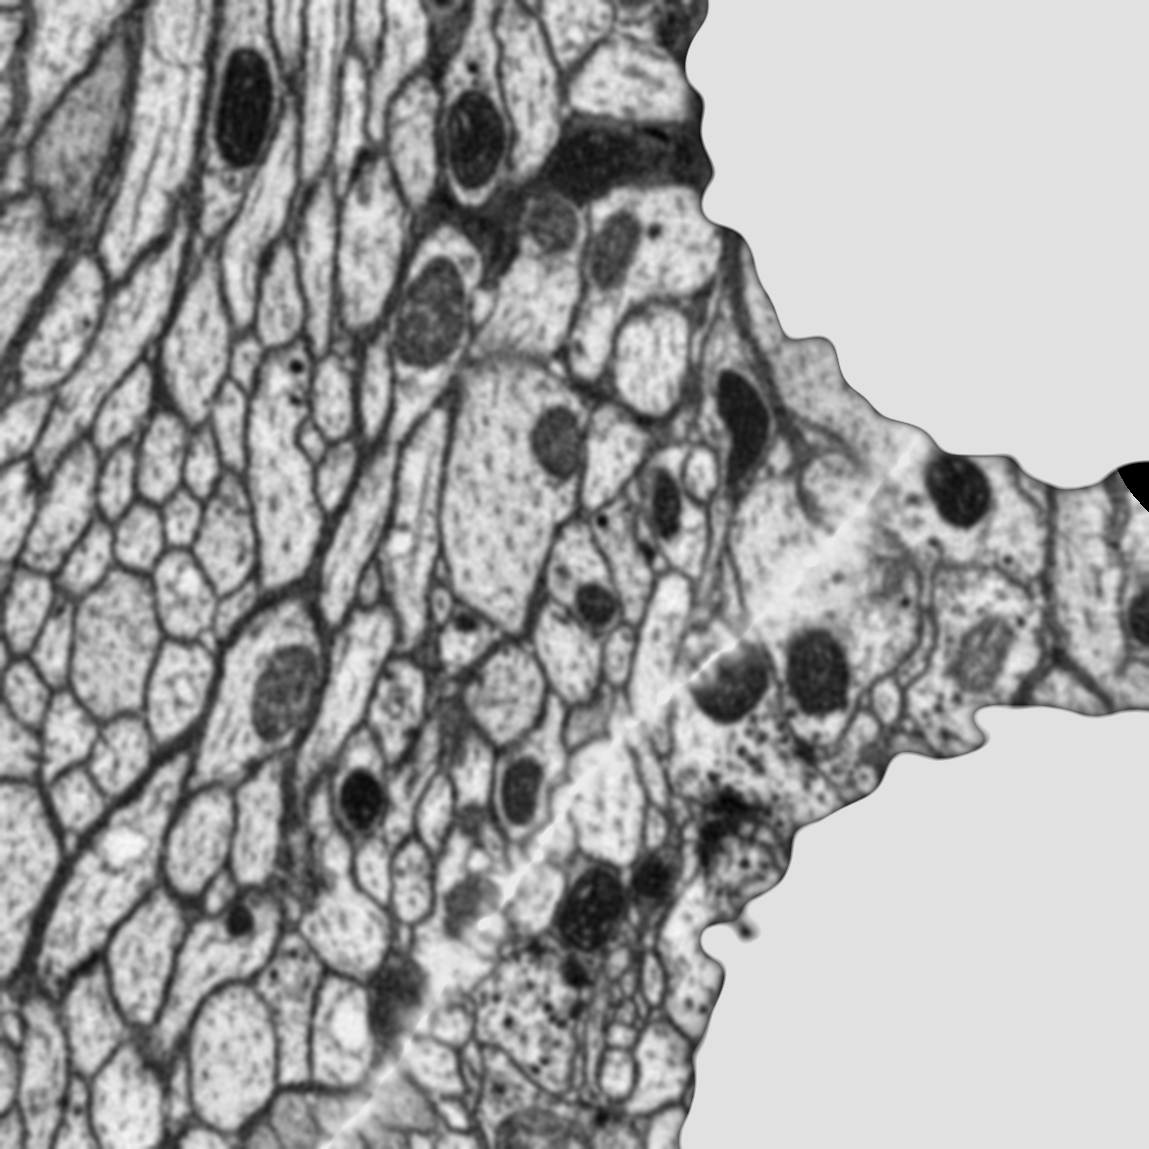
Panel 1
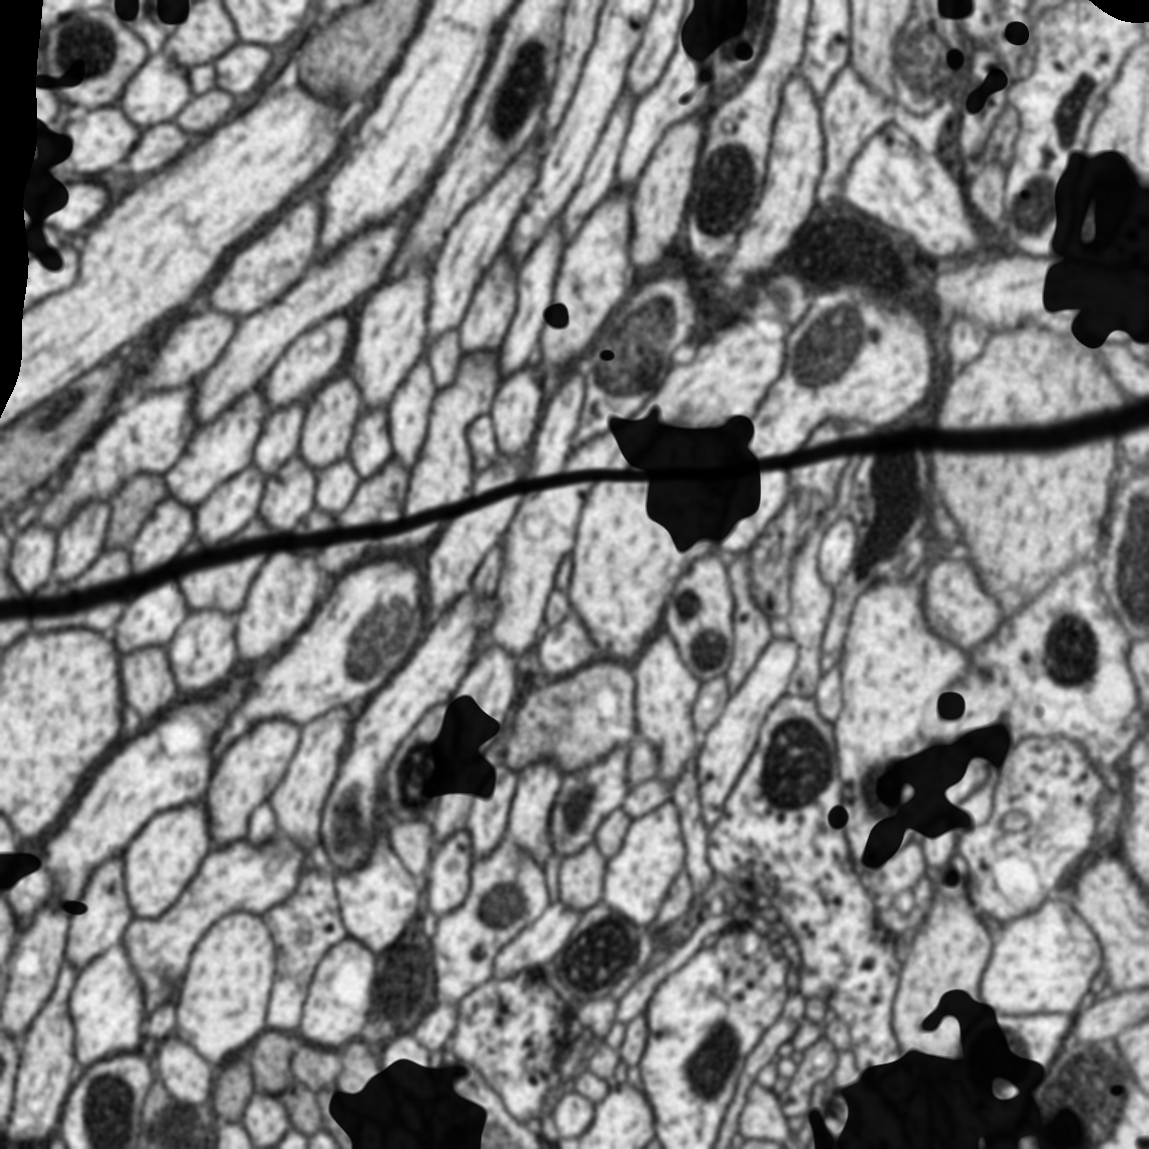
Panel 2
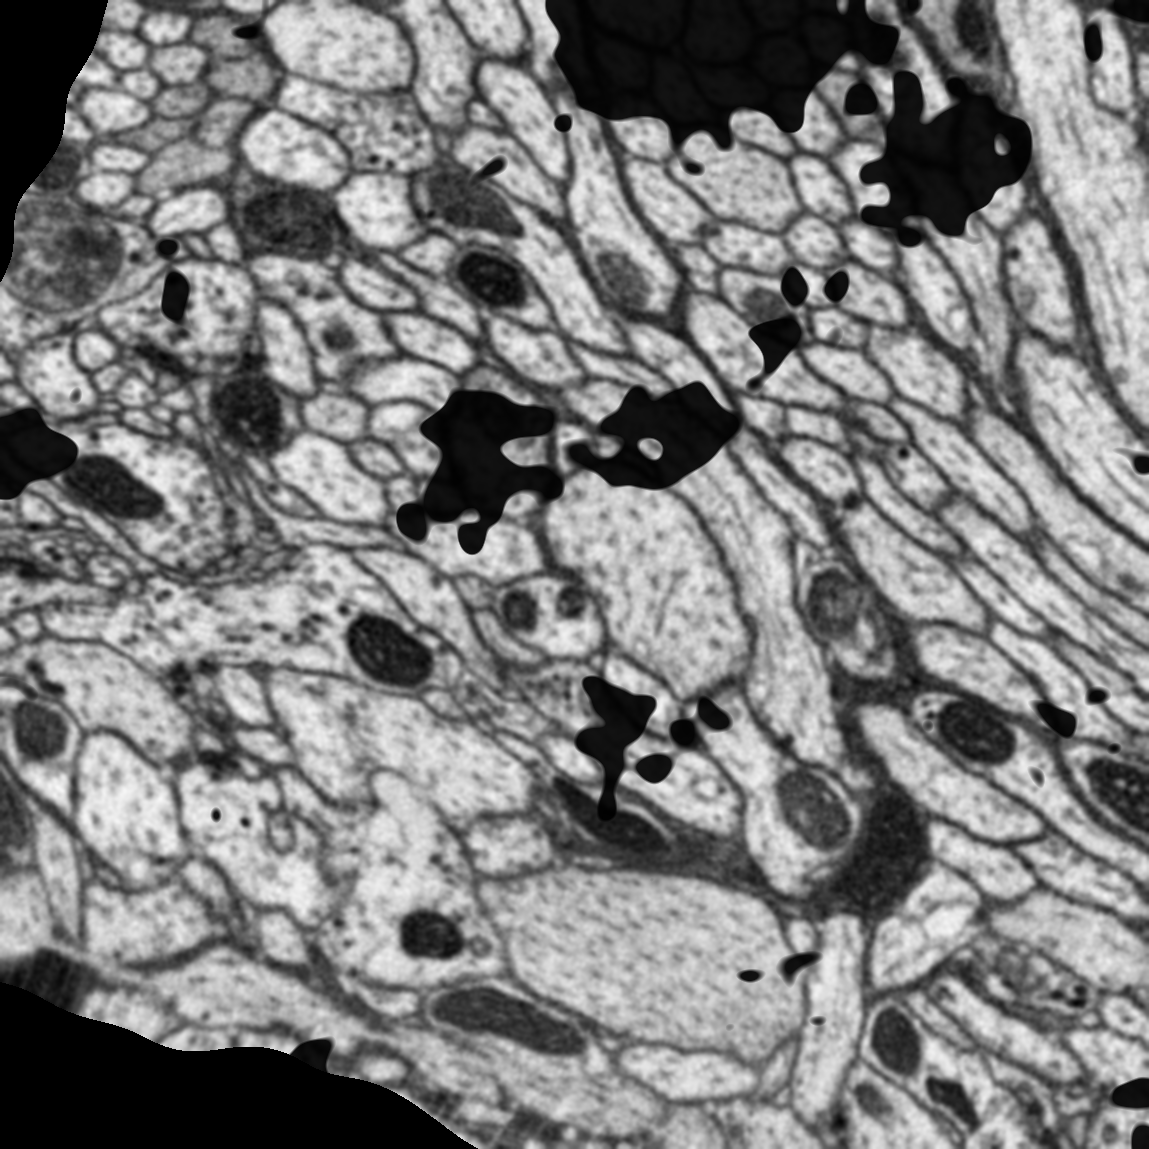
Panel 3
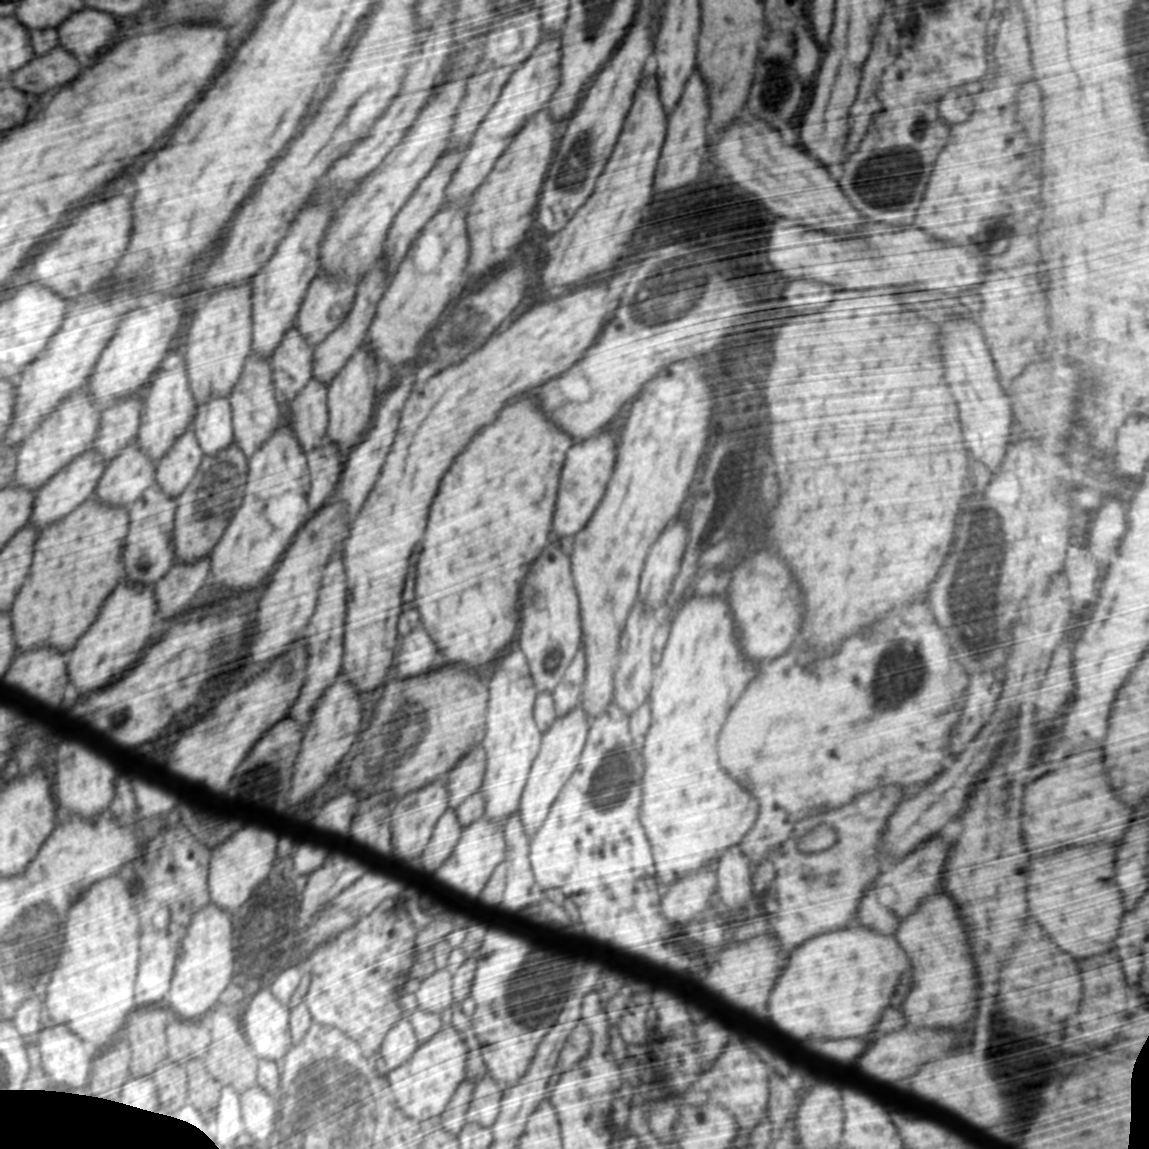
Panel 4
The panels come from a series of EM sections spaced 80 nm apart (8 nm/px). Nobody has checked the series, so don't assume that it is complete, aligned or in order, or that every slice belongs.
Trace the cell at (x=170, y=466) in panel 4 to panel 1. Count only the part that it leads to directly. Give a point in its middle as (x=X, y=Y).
(x=182, y=516)

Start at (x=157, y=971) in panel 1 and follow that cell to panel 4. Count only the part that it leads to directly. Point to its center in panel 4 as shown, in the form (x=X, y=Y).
(x=23, y=812)

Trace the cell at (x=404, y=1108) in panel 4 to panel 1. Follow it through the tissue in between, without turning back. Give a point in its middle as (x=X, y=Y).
(x=666, y=1060)

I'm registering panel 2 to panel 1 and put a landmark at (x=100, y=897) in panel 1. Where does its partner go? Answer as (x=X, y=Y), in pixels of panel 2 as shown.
(x=149, y=779)

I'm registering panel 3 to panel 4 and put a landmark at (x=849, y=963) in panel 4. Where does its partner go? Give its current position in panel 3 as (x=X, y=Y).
(x=145, y=818)

